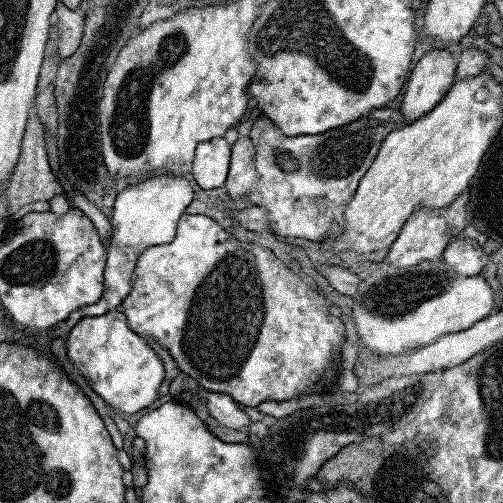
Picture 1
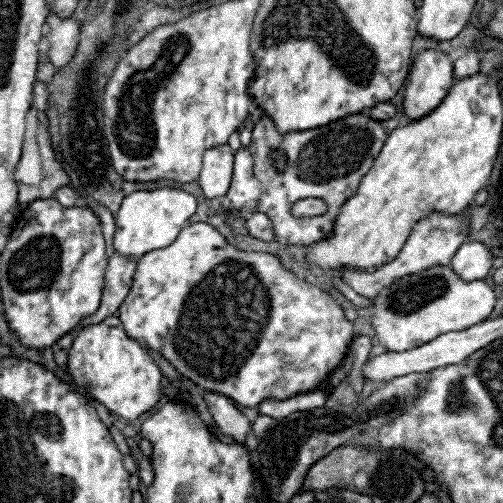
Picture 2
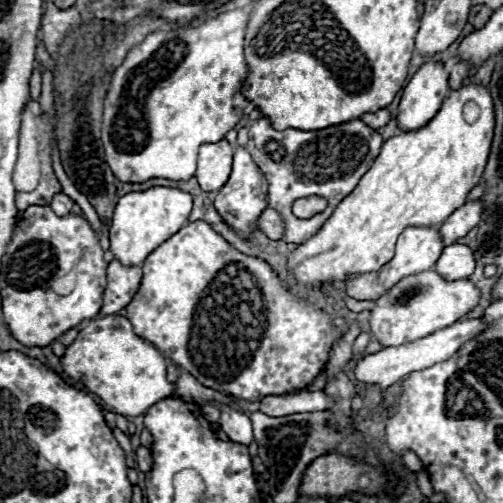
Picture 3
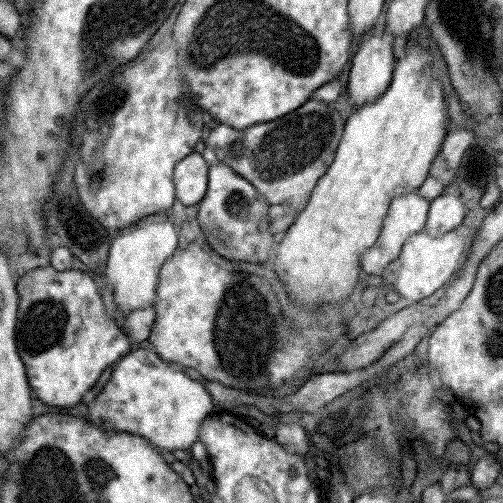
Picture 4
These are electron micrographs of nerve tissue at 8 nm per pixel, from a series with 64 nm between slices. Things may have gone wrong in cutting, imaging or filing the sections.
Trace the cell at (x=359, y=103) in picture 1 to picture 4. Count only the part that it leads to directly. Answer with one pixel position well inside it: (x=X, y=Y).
(x=254, y=45)

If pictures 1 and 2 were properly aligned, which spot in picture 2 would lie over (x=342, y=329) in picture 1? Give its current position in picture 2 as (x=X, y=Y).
(x=358, y=328)

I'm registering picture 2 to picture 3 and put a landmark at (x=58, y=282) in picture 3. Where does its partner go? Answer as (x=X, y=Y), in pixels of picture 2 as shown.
(x=60, y=282)

